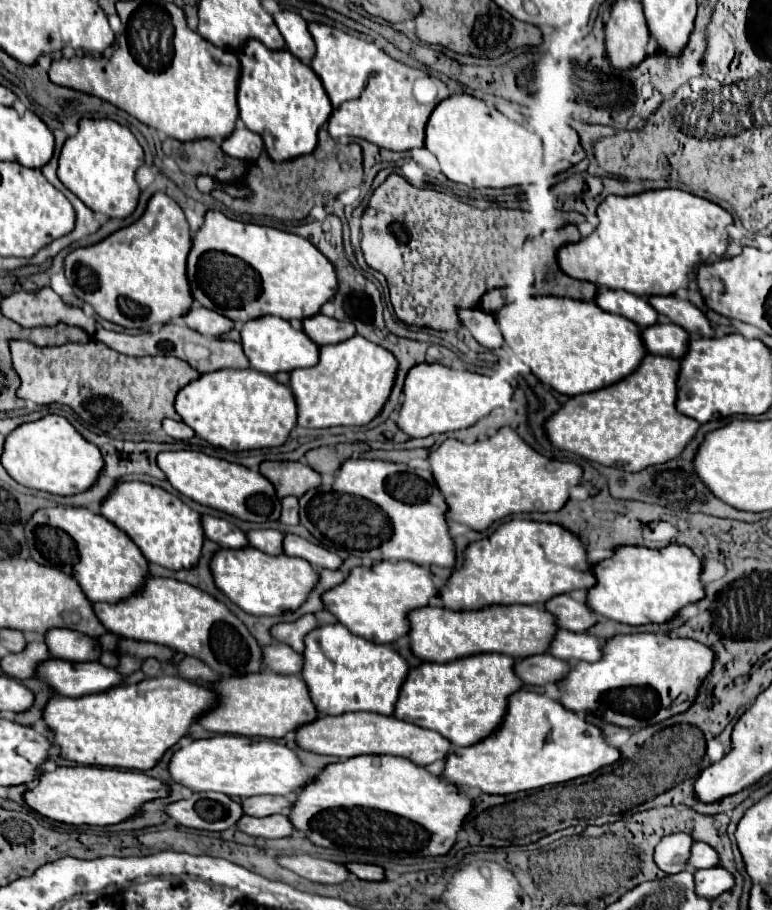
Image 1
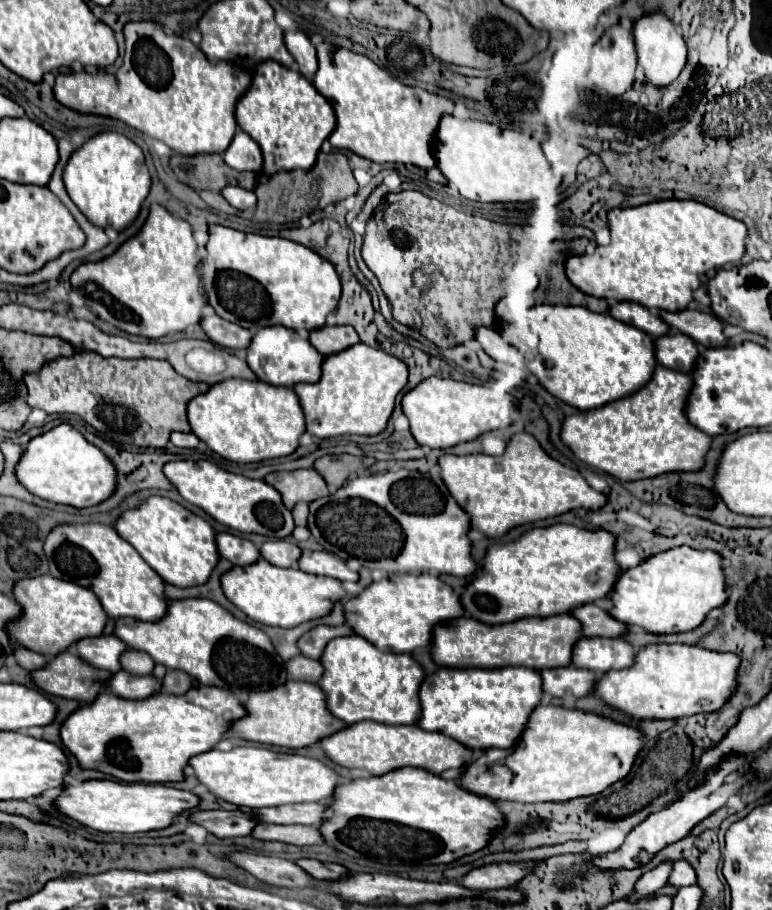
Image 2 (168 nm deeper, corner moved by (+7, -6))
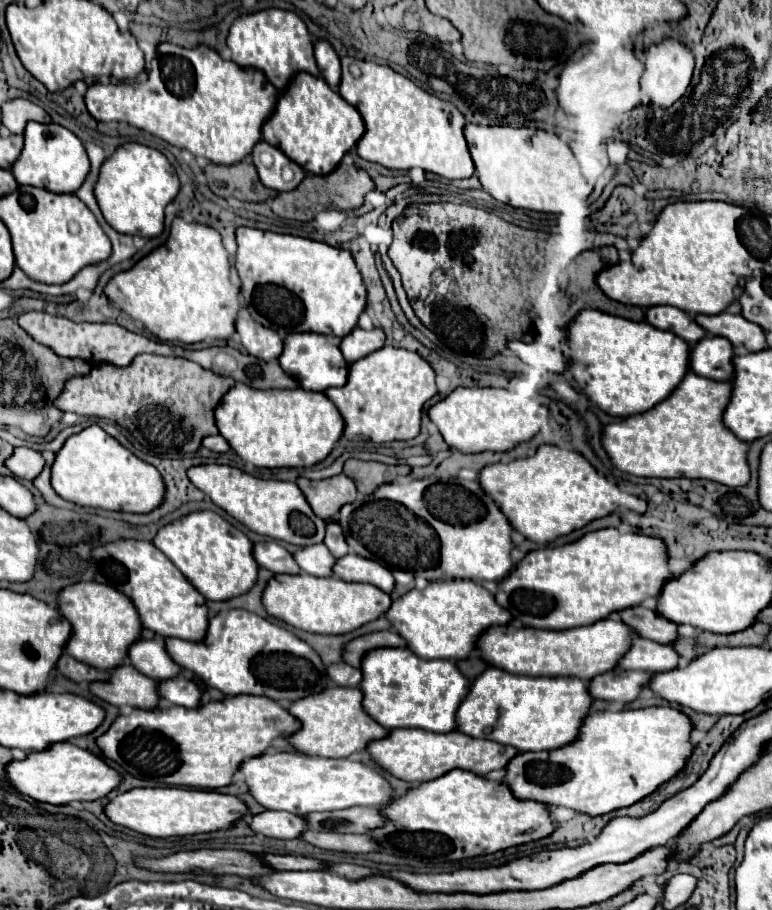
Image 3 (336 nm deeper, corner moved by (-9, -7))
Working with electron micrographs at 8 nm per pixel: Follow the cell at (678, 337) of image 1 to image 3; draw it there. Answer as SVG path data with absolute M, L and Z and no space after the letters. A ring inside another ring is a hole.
M706 336L690 348L690 370L712 380L732 378L732 344L726 338Z

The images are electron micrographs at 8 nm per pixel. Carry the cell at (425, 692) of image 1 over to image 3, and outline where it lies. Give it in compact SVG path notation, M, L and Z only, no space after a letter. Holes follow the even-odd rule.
M486 668L480 676L476 676L470 684L468 696L460 702L456 710L456 730L472 736L484 738L492 742L500 742L504 746L514 746L518 752L528 750L554 750L572 742L578 734L582 718L590 710L590 694L586 690L586 682L570 676L518 676L498 668Z

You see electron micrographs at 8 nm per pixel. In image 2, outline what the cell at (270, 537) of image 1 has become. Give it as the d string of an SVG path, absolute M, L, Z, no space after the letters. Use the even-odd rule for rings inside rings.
M266 541L262 545L262 557L276 567L294 567L300 559L300 547L288 541Z

